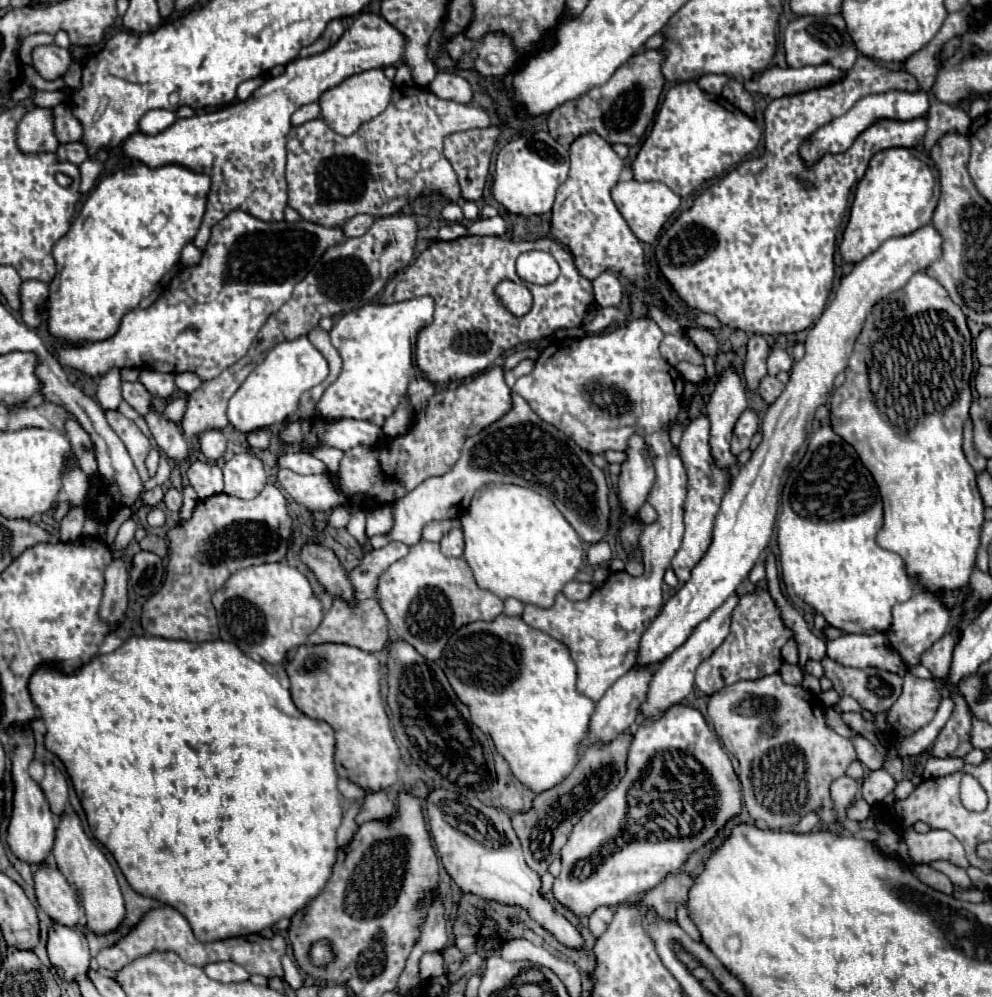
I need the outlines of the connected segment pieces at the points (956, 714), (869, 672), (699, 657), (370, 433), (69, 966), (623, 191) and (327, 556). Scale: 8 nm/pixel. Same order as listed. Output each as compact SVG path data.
M952 691L950 697L954 701L954 711L930 749L932 757L964 757L974 749L974 745L970 743L972 717L966 701L958 691Z
M830 657L822 659L824 675L834 683L838 695L848 695L856 699L862 707L872 713L886 711L902 693L902 677L876 667L846 667Z
M734 593L732 597L728 597L710 617L706 617L700 625L696 625L696 629L690 633L690 637L688 637L672 655L668 655L668 657L658 665L656 675L654 675L654 679L652 679L652 683L650 683L648 697L646 697L644 705L642 705L642 713L644 713L646 717L650 717L650 719L660 717L668 707L678 705L678 703L692 691L696 667L698 667L704 659L708 659L708 657L722 645L722 641L726 639L726 635L730 633L730 617L732 617L732 611L734 611L734 607L738 605L738 601L740 601L740 595L738 595L738 593Z
M342 419L336 423L316 421L314 431L326 445L342 451L348 451L356 445L374 447L384 439L382 429L378 429L368 421L356 421L356 419Z
M52 925L48 933L48 957L64 981L76 981L76 977L86 975L90 965L90 949L82 941L78 927Z
M636 179L620 181L612 189L612 199L614 199L618 211L622 213L622 217L626 219L628 227L632 229L632 233L642 243L654 243L658 239L662 227L670 219L670 215L680 207L680 197L674 191L670 191L666 185L662 185L662 183L640 183Z
M310 543L302 549L302 561L314 571L314 575L326 587L328 593L354 603L354 591L346 577L346 571L340 567L338 559L330 549Z

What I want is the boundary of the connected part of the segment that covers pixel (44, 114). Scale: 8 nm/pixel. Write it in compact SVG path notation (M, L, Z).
M32 109L16 127L16 145L22 153L54 153L60 145L54 135L52 111L50 109Z

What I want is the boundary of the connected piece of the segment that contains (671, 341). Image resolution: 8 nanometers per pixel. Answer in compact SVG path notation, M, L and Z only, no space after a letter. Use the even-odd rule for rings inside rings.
M666 335L662 341L662 357L670 363L676 365L680 361L688 361L694 365L704 365L702 353L688 343L682 335Z

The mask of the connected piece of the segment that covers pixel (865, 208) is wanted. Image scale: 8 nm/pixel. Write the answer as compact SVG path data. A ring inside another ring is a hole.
M892 147L876 153L870 159L866 175L856 187L850 221L840 245L844 261L858 263L866 255L874 253L884 241L898 235L908 235L930 223L936 209L934 183L936 177L922 151L914 147Z

